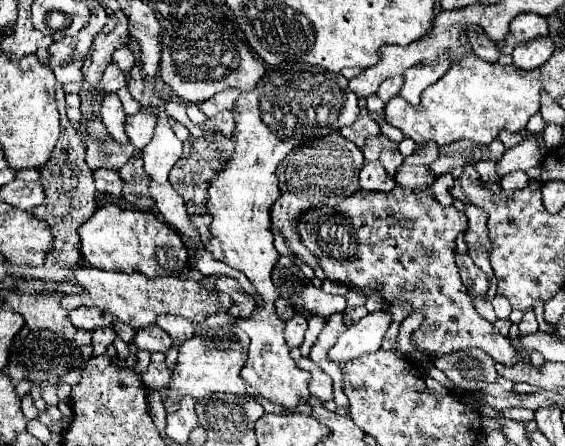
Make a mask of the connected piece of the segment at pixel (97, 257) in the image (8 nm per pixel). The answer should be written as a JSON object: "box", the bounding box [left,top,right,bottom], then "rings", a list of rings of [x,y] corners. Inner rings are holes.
{"box":[78,205,188,279],"rings":[[[104,205],[78,229],[78,233],[82,239],[82,257],[96,269],[142,273],[154,279],[180,277],[188,267],[188,251],[180,235],[150,211]]]}

